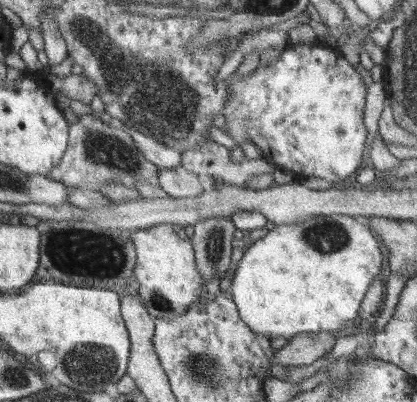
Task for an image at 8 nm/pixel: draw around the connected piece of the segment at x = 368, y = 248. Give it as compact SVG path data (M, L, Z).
M318 215L302 223L270 225L266 236L243 254L230 291L241 318L260 335L291 339L298 334L335 331L358 324L358 311L370 284L379 277L386 251L371 227L350 215Z

